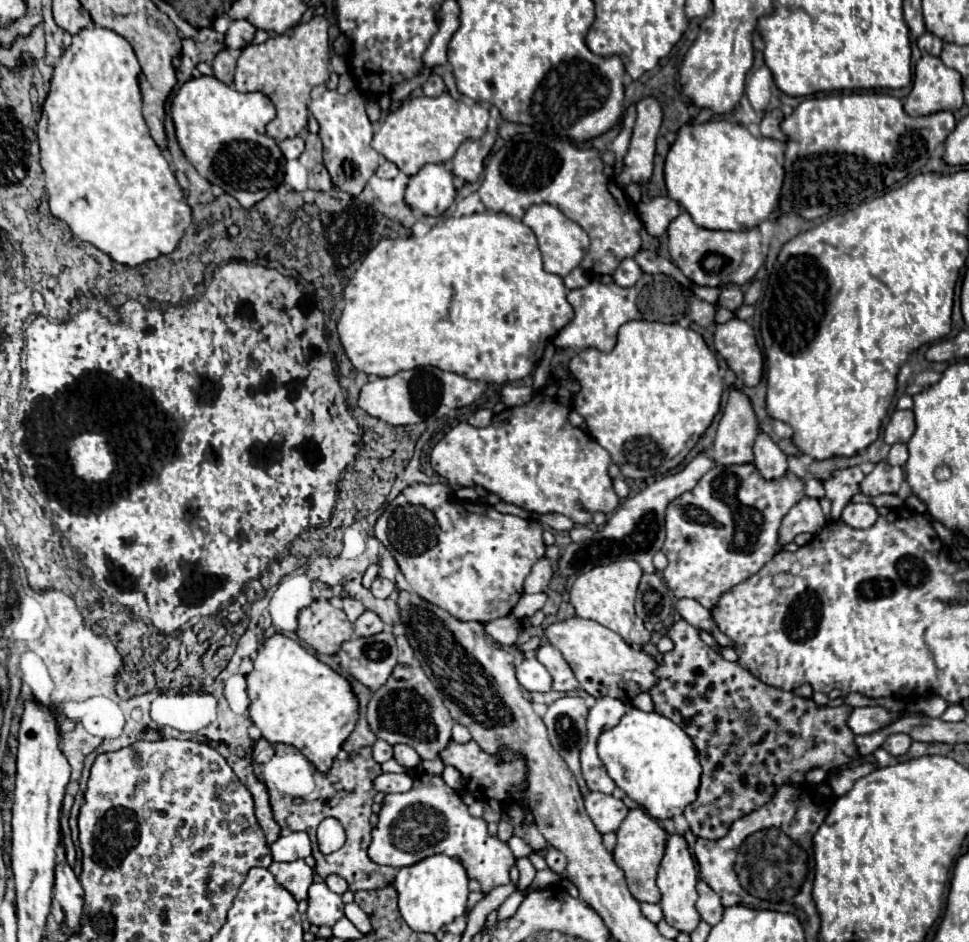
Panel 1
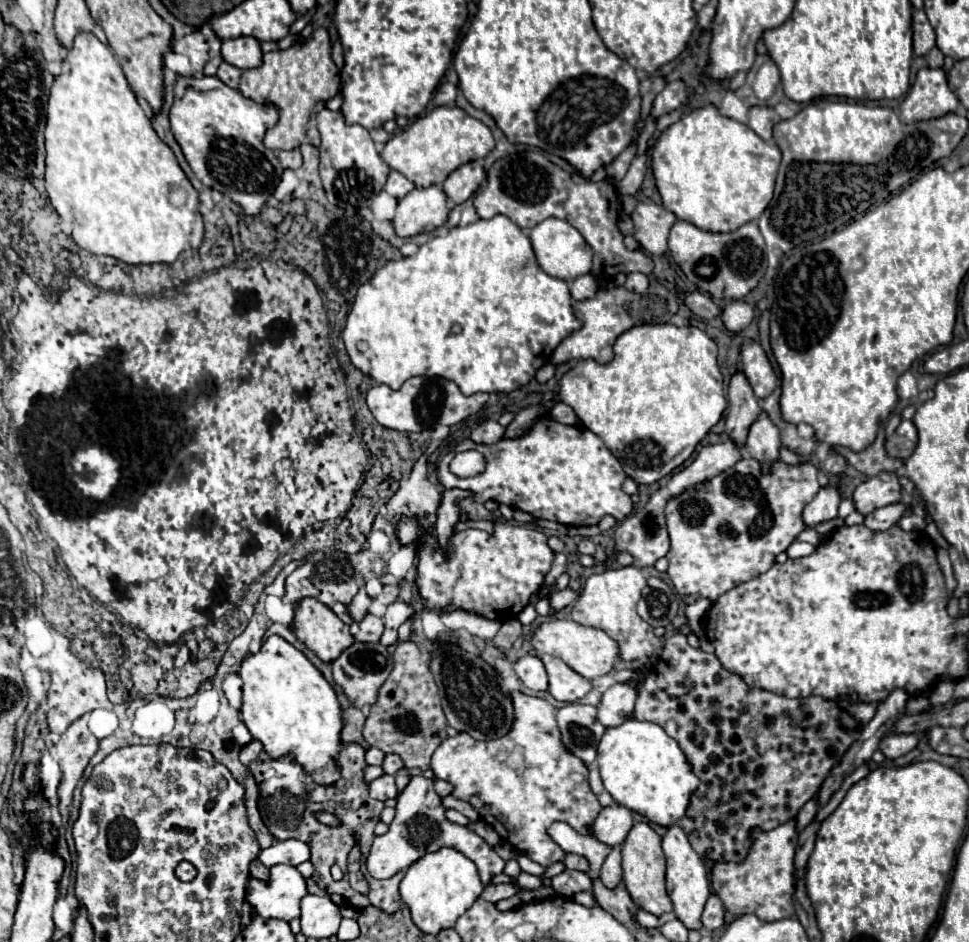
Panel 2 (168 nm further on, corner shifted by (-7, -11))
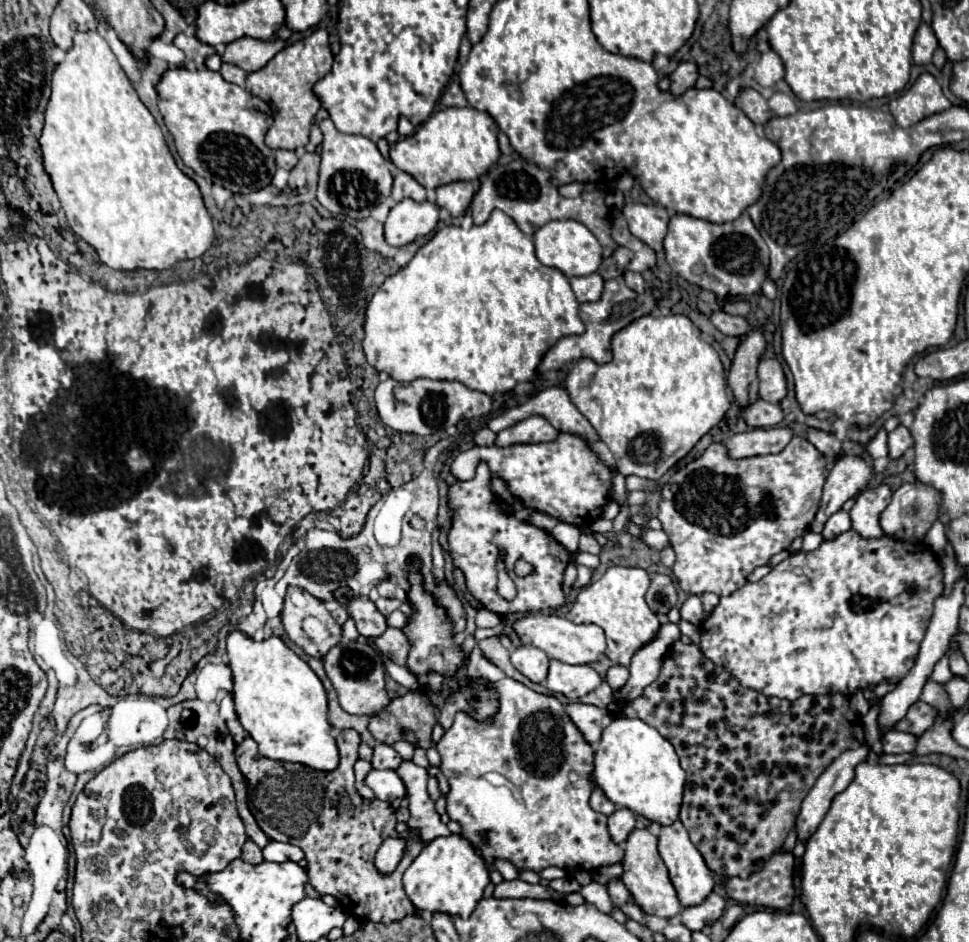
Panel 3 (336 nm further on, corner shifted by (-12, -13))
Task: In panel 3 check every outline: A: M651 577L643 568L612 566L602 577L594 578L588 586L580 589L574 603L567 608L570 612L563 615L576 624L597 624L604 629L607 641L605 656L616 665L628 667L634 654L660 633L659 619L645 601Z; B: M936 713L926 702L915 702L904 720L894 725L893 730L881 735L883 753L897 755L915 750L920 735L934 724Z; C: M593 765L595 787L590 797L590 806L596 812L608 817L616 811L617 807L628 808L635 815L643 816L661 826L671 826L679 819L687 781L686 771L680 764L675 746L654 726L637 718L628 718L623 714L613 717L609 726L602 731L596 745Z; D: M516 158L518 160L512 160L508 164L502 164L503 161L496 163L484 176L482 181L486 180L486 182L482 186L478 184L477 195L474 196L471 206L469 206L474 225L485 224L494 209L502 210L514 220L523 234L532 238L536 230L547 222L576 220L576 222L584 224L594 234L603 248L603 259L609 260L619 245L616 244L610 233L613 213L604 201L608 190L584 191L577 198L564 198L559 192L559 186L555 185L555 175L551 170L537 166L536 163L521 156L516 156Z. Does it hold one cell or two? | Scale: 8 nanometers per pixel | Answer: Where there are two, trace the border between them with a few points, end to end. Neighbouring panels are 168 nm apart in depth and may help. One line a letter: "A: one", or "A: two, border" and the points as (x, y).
A: one
B: two, border (893, 730), (907, 731), (919, 736)
C: two, border (595, 787), (597, 786), (617, 806)
D: one

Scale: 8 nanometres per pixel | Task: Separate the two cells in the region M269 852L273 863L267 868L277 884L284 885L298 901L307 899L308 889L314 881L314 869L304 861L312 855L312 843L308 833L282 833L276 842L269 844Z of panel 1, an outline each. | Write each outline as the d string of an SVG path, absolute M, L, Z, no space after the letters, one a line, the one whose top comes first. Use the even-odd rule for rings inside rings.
M287 832L280 834L276 842L269 844L273 862L289 863L312 855L312 843L308 833Z
M304 859L289 863L273 862L267 868L275 877L277 884L284 885L295 899L298 901L307 899L308 889L314 881L314 869L309 867Z

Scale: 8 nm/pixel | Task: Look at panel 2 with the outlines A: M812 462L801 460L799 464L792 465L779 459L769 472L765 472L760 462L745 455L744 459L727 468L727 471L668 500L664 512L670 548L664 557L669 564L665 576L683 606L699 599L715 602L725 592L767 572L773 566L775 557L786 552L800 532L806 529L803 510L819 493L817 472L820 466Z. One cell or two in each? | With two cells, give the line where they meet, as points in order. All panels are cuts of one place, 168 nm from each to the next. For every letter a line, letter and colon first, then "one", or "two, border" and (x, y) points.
A: one

